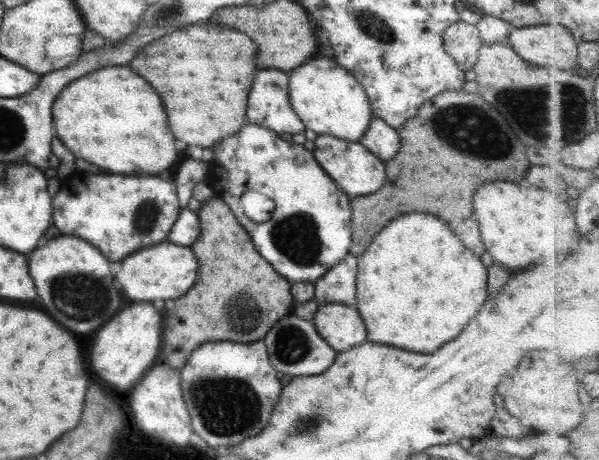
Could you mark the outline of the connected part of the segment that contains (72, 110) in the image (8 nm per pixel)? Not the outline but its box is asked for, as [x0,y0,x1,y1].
[52,67,176,175]

